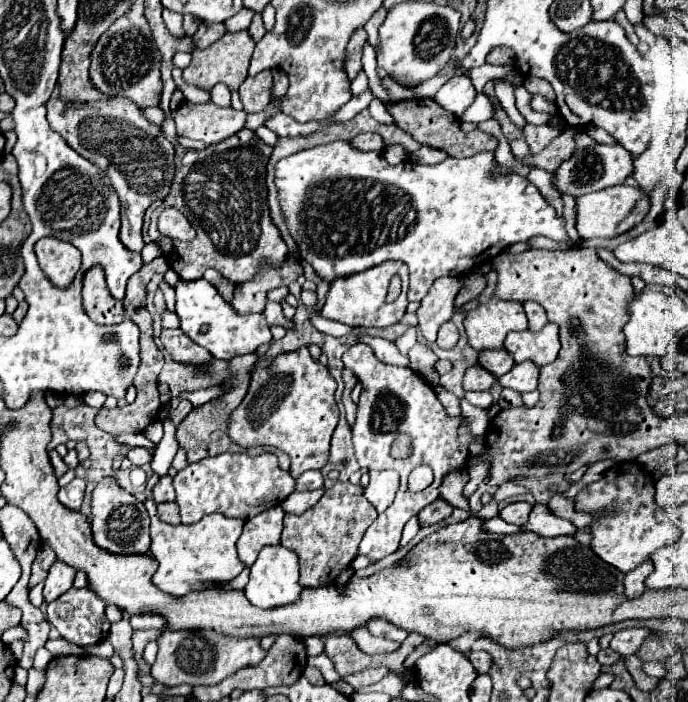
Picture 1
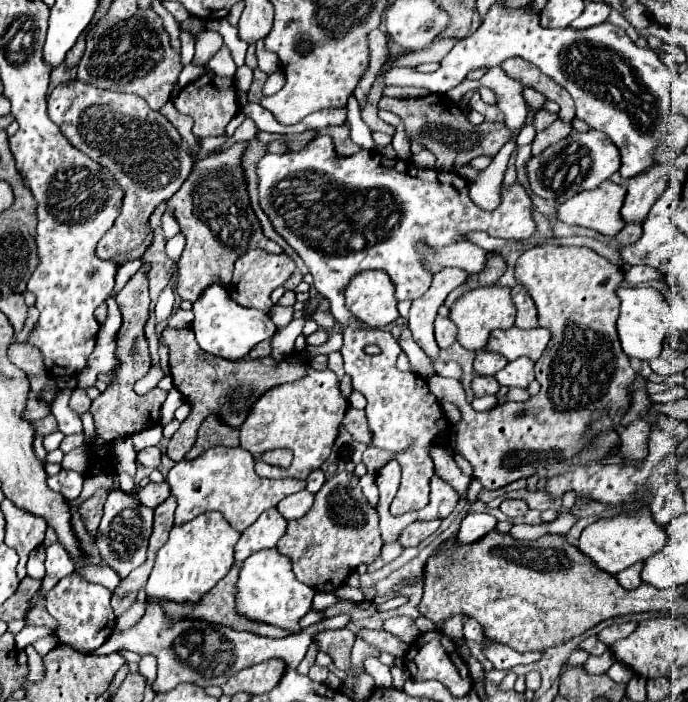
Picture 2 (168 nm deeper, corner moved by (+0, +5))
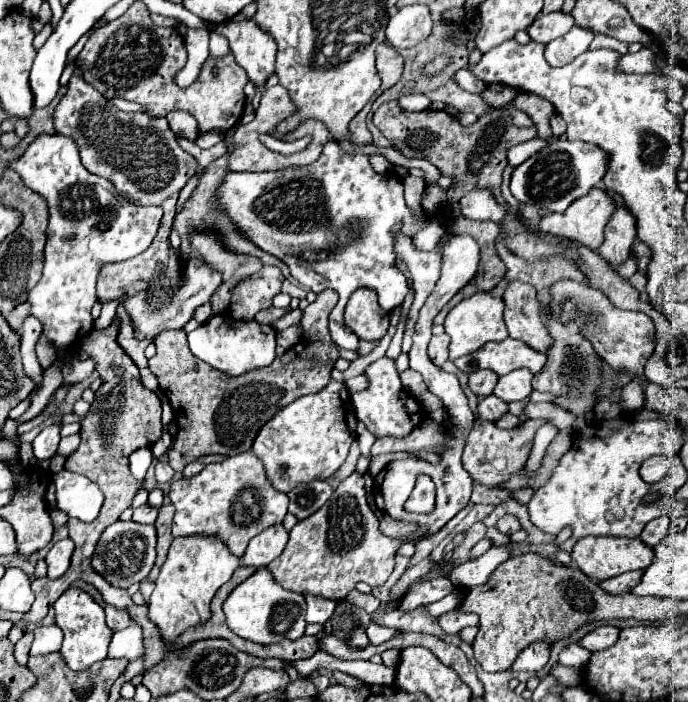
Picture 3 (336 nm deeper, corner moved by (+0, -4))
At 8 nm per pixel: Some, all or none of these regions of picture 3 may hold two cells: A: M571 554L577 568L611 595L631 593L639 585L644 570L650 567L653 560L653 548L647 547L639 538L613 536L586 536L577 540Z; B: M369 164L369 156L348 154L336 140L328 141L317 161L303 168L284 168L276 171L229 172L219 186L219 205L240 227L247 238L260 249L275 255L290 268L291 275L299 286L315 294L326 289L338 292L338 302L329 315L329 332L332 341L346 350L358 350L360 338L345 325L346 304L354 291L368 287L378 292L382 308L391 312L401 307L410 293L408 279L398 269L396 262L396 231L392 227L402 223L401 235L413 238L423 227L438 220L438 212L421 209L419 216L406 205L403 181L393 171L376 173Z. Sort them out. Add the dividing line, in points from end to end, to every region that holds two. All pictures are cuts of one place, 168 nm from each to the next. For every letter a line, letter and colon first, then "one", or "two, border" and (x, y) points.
A: two, border (643, 570), (635, 568), (606, 578), (599, 583)
B: one

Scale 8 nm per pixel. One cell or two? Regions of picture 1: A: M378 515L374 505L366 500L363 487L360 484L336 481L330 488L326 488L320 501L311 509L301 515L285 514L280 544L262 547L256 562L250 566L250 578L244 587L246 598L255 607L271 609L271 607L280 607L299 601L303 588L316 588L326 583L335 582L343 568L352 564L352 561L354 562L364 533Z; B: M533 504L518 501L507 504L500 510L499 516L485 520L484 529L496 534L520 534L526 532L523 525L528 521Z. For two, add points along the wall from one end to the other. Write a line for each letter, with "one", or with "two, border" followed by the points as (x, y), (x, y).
A: two, border (280, 544), (291, 548), (296, 553), (299, 565), (298, 582), (302, 588)
B: two, border (498, 516), (508, 523), (522, 526)

